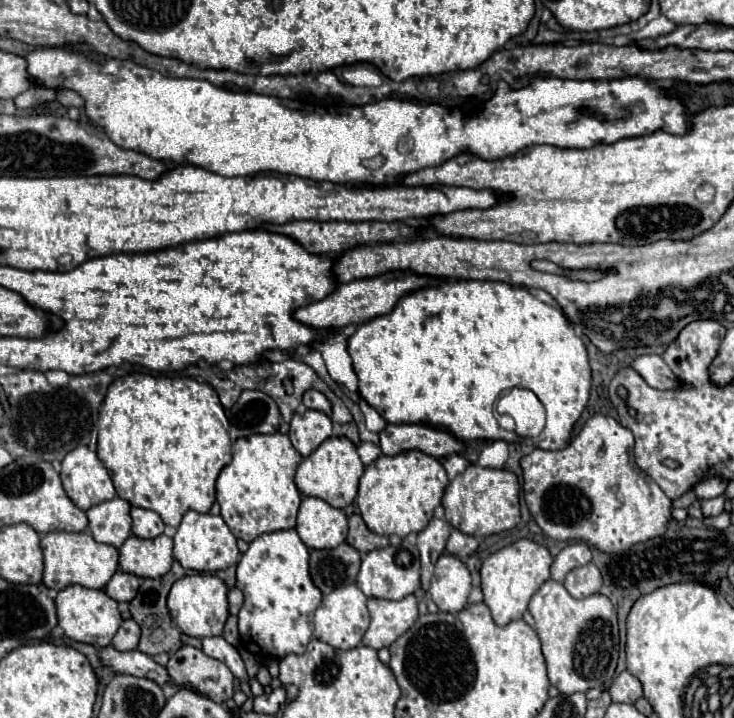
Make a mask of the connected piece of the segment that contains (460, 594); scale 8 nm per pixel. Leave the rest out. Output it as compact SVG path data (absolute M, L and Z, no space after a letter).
M443 553L435 563L435 573L427 593L441 611L457 613L465 607L471 591L471 573L469 569L453 555Z

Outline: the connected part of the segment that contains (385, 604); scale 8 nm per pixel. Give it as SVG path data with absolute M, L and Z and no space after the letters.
M407 595L401 601L369 599L367 607L371 613L371 625L363 635L363 645L371 647L375 651L389 647L419 617L415 595Z

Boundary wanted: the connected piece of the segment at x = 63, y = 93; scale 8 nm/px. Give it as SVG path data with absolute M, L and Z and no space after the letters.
M57 89L55 99L63 107L79 107L79 105L83 105L83 97L79 93L71 91L71 89Z

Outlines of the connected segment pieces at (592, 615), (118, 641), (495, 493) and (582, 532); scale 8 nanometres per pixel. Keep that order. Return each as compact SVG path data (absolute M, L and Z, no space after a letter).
M549 579L533 595L529 613L535 619L535 631L543 643L549 681L563 695L605 687L613 679L619 655L619 631L617 613L605 595L595 593L585 599L575 599L561 583Z
M127 619L121 623L119 631L115 633L111 645L119 651L133 651L139 643L139 637L141 637L141 629L139 625L133 621L133 619Z
M469 465L447 485L443 495L443 507L445 519L455 529L473 537L487 537L513 529L521 519L517 475L507 469L485 469L479 465Z
M593 415L585 423L583 431L563 451L535 449L533 453L525 455L521 459L525 479L525 503L537 525L543 529L543 533L555 541L583 541L595 545L603 553L619 553L635 543L643 543L663 535L667 523L671 521L673 499L669 499L661 491L661 487L655 481L651 481L651 477L647 477L631 465L631 449L633 433L627 427L623 427L613 417Z

